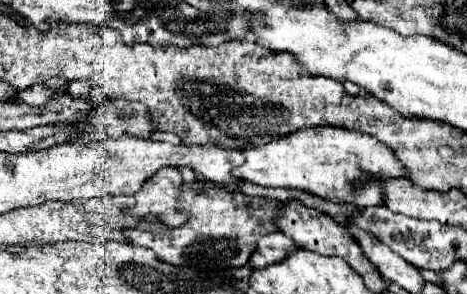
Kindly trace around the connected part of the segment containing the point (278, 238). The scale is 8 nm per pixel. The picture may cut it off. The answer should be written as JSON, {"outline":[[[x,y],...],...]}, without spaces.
{"outline":[[[270,233],[264,235],[258,241],[258,249],[256,253],[250,257],[250,265],[254,269],[272,265],[282,261],[282,257],[286,257],[286,253],[290,253],[290,249],[298,249],[298,245],[294,245],[294,241],[290,241],[290,237],[286,237],[284,233]]]}

